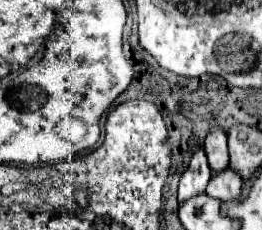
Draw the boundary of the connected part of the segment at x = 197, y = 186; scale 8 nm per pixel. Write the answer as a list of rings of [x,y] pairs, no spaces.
[[[199,149],[193,155],[187,171],[181,175],[181,183],[179,183],[179,203],[185,203],[187,199],[191,199],[195,195],[205,193],[205,187],[211,181],[211,175],[213,173],[211,173],[211,169],[207,165],[205,153],[203,153],[203,149]]]

